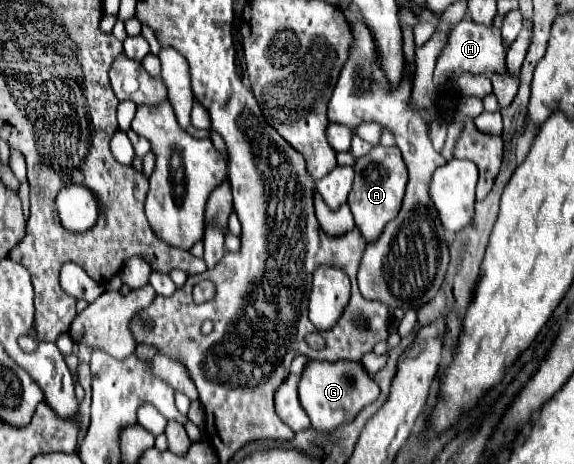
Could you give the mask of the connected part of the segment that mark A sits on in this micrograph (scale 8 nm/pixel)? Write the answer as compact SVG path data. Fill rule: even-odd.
M373 147L367 155L355 161L355 185L349 193L349 207L355 217L355 225L367 237L367 243L375 241L383 231L383 225L399 213L407 185L407 165L399 153L399 147Z

